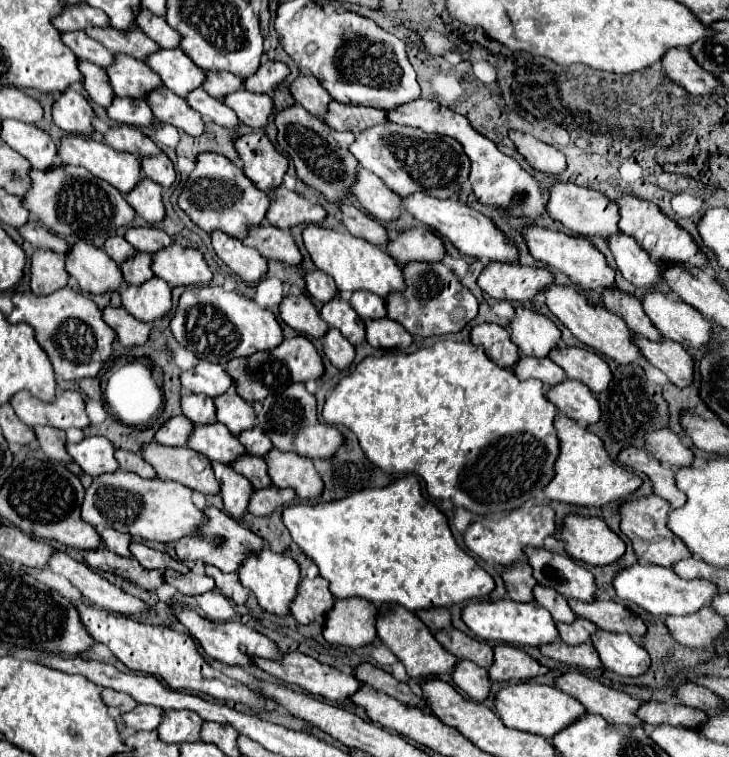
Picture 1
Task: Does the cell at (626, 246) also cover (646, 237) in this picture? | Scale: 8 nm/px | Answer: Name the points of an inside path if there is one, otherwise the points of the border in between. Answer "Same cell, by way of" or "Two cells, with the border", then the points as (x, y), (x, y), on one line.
Two cells, with the border (620, 230), (634, 237), (637, 243), (647, 251), (649, 257), (662, 267)

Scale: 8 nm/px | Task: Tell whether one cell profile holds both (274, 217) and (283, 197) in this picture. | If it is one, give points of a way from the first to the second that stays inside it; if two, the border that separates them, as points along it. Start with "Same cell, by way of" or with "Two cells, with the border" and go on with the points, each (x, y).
Same cell, by way of (280, 207)

